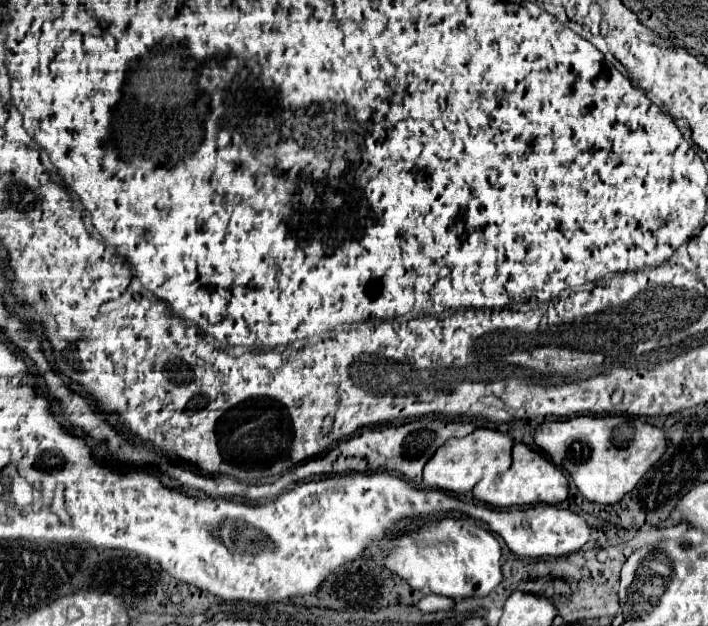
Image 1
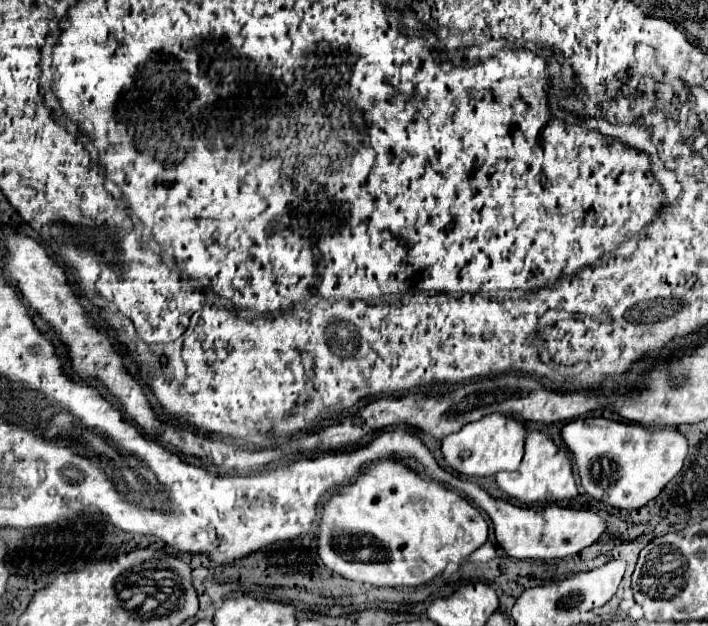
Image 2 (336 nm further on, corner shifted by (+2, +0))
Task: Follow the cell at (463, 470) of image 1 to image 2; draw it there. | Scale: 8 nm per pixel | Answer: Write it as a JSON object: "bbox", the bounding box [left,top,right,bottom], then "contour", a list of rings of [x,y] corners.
{"bbox":[441,415,525,477],"contour":[[[485,415],[479,421],[465,425],[457,435],[447,435],[443,439],[441,451],[451,469],[461,475],[489,477],[499,471],[515,471],[523,459],[525,425],[511,415]]]}

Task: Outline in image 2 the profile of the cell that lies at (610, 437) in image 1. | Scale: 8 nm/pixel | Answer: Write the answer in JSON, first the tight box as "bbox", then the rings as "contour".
{"bbox":[561,417,689,509],"contour":[[[585,417],[567,423],[561,431],[575,457],[583,489],[597,501],[619,509],[641,509],[681,471],[689,445],[677,429],[649,429],[635,423],[617,423],[603,417]]]}

